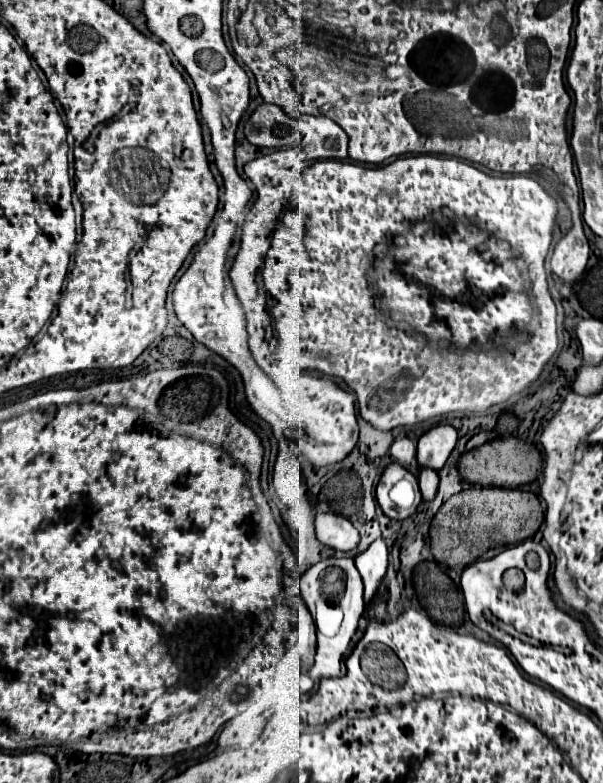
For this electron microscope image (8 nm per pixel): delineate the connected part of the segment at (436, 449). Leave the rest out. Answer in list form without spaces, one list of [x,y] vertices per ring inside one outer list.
[[[437,425],[421,435],[417,445],[417,461],[421,467],[439,471],[457,443],[457,431],[453,425]]]

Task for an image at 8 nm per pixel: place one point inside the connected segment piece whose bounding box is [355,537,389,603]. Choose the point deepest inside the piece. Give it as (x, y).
(372, 563)

